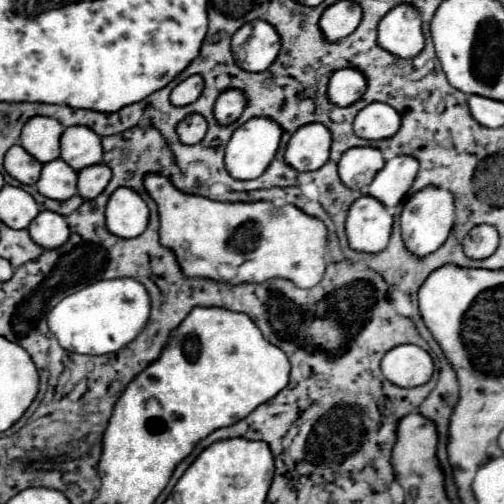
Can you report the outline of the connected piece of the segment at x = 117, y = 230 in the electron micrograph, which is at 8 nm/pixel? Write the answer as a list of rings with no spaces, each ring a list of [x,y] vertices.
[[[117,188],[107,202],[105,218],[111,234],[119,238],[135,238],[147,228],[149,208],[135,190]]]

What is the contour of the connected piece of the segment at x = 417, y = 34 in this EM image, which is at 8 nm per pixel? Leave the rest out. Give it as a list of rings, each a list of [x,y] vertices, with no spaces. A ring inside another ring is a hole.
[[[399,4],[391,12],[387,12],[381,18],[377,30],[379,30],[377,38],[379,46],[397,58],[411,60],[425,46],[421,18],[417,8],[411,4]]]

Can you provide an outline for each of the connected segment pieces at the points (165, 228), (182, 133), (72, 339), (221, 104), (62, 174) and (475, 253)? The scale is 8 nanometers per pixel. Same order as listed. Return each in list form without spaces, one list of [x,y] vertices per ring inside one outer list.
[[[159,174],[145,176],[145,190],[159,208],[159,242],[175,254],[187,278],[209,278],[227,284],[263,284],[271,278],[285,278],[299,288],[313,288],[323,278],[325,224],[303,214],[297,206],[275,208],[271,202],[215,202],[183,194]]]
[[[189,114],[177,126],[179,140],[181,140],[181,144],[187,144],[187,146],[201,142],[205,132],[207,132],[207,122],[201,114]]]
[[[135,278],[99,280],[63,298],[47,315],[47,324],[59,344],[77,354],[109,354],[127,346],[147,324],[149,294]]]
[[[225,90],[225,92],[217,98],[215,108],[213,108],[213,114],[215,114],[217,124],[221,124],[221,126],[233,124],[233,122],[241,116],[245,104],[247,104],[247,102],[245,102],[245,98],[243,98],[243,92],[239,92],[239,90]]]
[[[61,158],[47,162],[43,164],[41,178],[37,180],[37,190],[41,196],[51,200],[69,200],[77,194],[77,172]]]
[[[475,226],[463,240],[463,250],[467,258],[479,260],[479,258],[489,258],[499,246],[499,234],[493,226]]]

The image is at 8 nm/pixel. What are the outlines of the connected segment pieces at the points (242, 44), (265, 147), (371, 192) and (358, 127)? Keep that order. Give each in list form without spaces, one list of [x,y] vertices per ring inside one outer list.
[[[253,20],[243,24],[231,42],[237,64],[247,72],[267,70],[281,50],[277,30],[265,20]]]
[[[251,118],[239,126],[227,148],[225,148],[225,168],[237,180],[259,178],[279,148],[281,130],[269,118]]]
[[[395,156],[387,160],[387,164],[375,174],[373,182],[369,184],[367,196],[373,196],[387,208],[397,206],[407,196],[417,170],[419,162],[415,162],[415,158]]]
[[[373,102],[355,116],[353,132],[365,140],[385,140],[391,138],[399,130],[399,126],[401,116],[395,108],[383,102]]]

